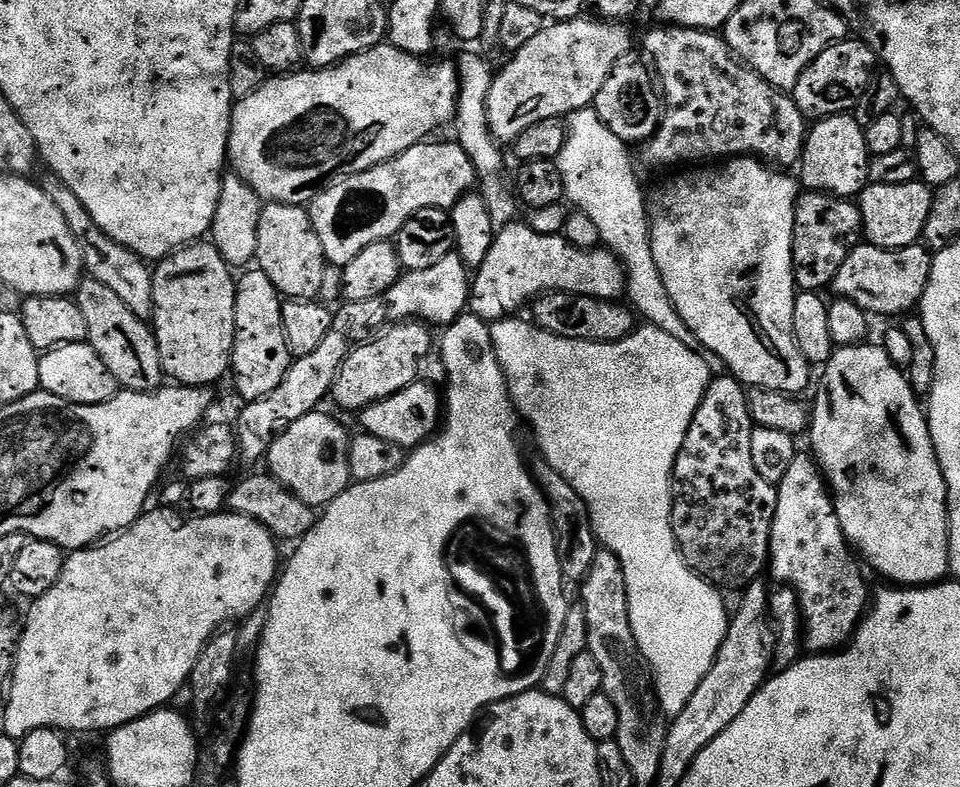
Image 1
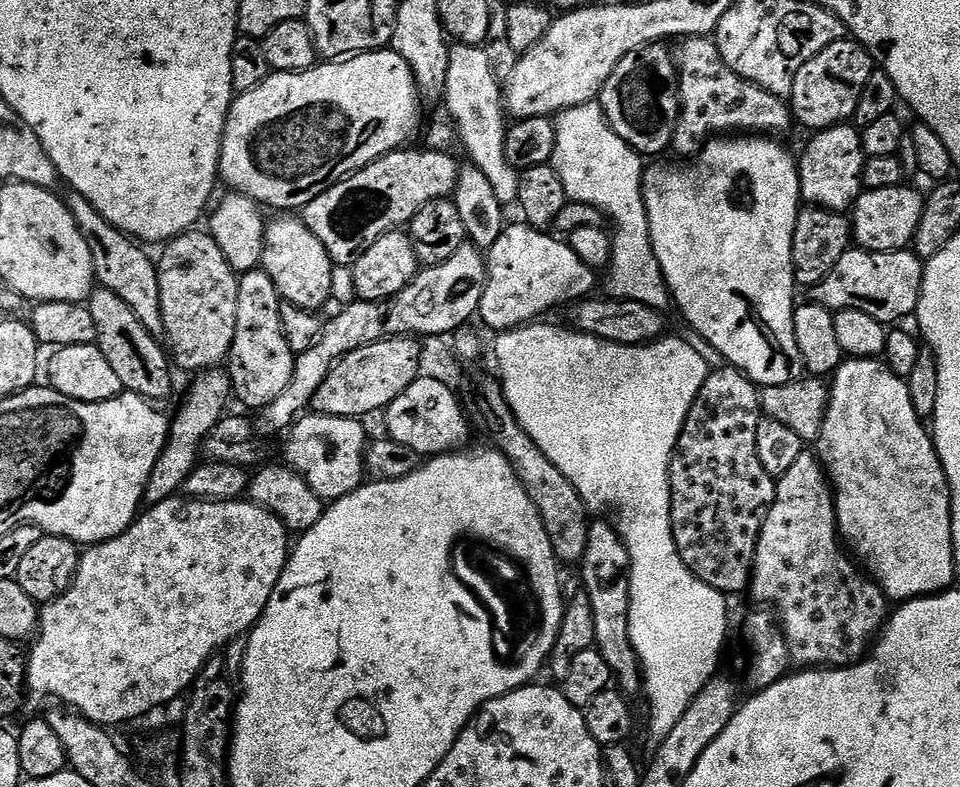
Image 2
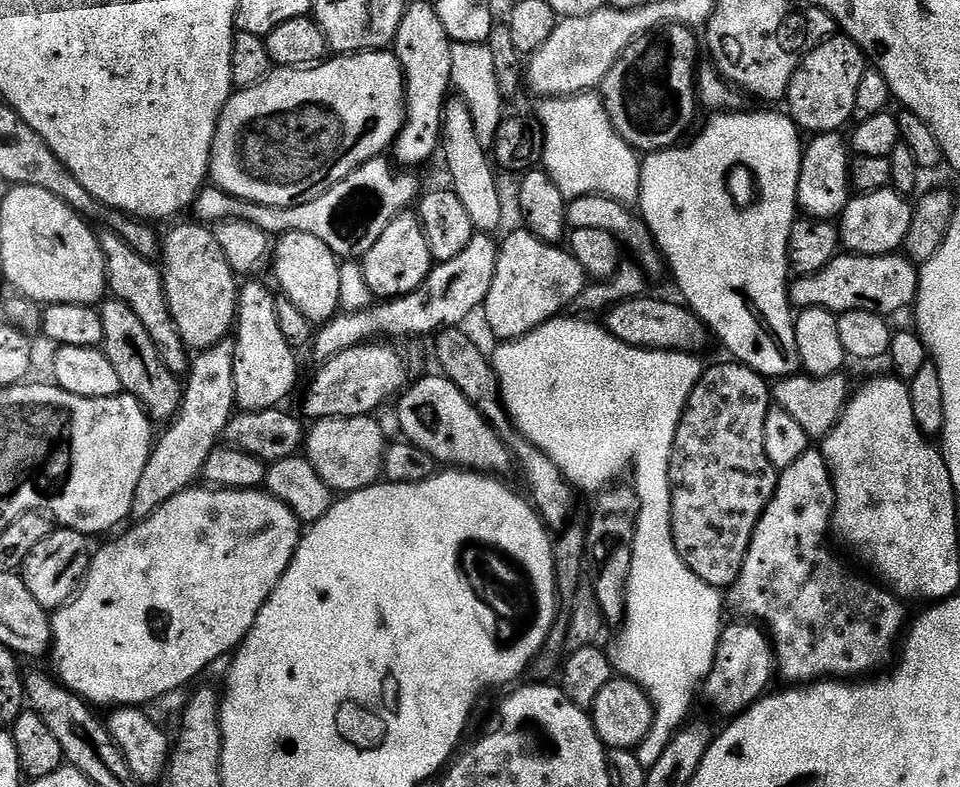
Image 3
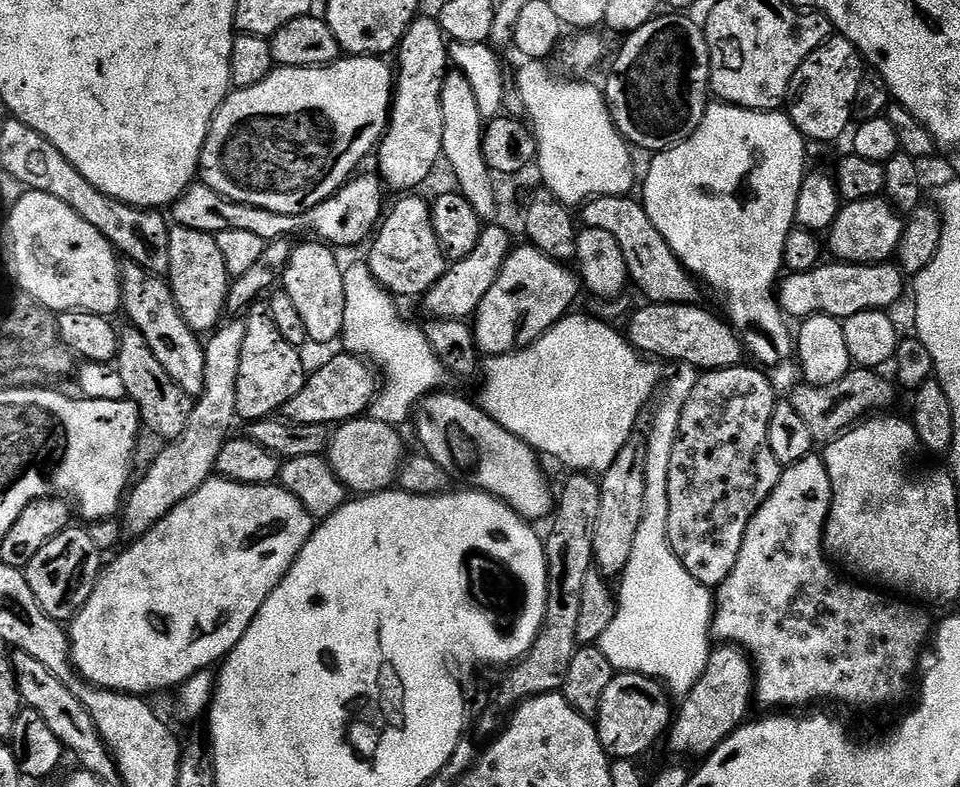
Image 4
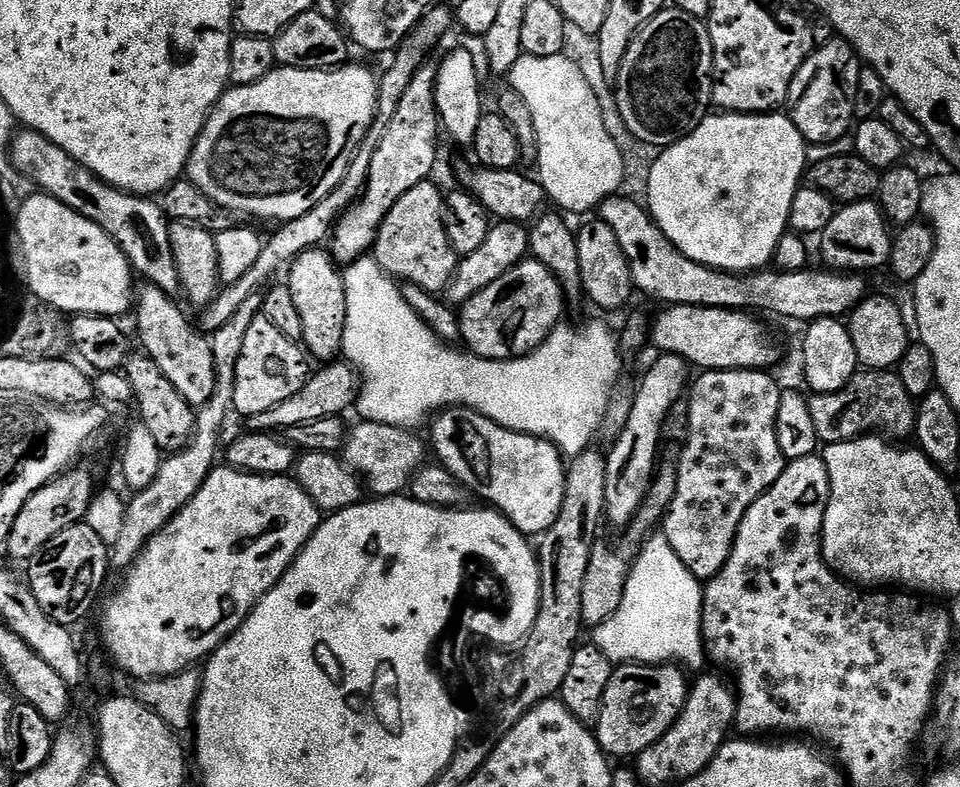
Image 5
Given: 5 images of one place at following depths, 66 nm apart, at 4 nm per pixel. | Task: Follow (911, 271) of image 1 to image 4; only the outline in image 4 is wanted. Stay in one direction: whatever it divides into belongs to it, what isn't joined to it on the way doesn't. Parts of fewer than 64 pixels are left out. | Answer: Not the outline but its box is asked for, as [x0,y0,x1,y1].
[774,262,906,322]

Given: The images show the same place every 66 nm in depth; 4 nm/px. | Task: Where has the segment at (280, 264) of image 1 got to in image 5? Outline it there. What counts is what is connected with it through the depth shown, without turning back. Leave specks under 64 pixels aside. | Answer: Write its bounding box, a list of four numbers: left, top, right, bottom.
[286,250,346,362]

